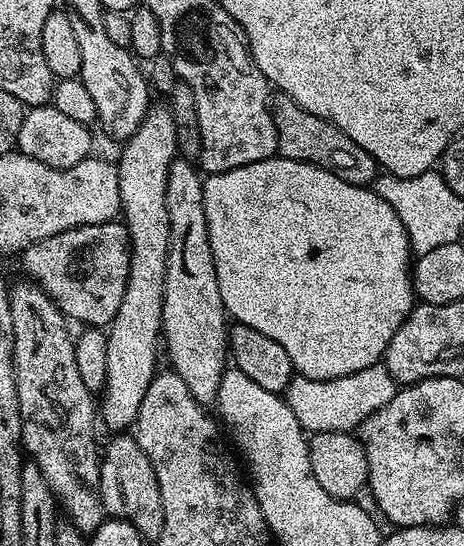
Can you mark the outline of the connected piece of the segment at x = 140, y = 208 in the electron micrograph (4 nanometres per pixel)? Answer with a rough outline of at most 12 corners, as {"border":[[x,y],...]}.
{"border":[[169,108],[116,158],[130,270],[100,421],[133,426],[156,376],[168,263]]}

